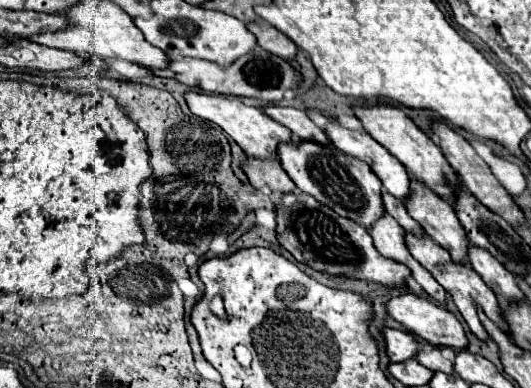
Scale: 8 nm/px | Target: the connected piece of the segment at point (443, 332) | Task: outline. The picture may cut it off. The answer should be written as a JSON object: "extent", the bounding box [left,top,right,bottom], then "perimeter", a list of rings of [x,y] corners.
{"extent":[387,295,469,349],"perimeter":[[[401,295],[401,297],[395,297],[387,303],[387,309],[389,309],[389,317],[393,317],[395,321],[399,321],[407,331],[415,333],[417,337],[433,343],[433,345],[439,345],[439,347],[453,347],[453,349],[467,349],[469,341],[467,341],[467,335],[463,331],[463,325],[457,321],[457,317],[453,313],[449,313],[445,307],[441,305],[435,305],[433,301],[427,301],[427,299],[421,299],[417,295]]]}

